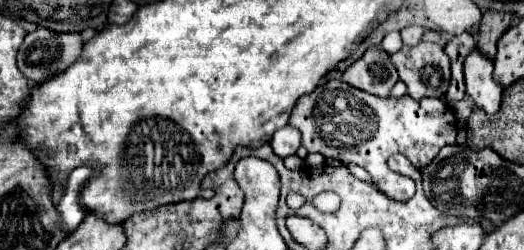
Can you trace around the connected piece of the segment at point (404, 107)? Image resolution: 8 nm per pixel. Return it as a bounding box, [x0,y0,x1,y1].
[290,81,456,199]

